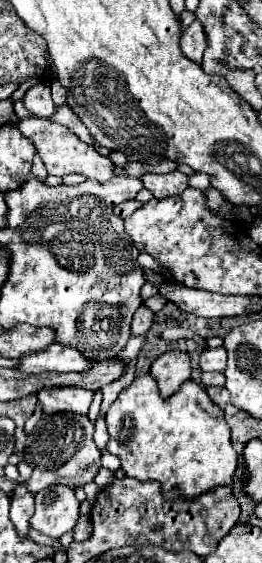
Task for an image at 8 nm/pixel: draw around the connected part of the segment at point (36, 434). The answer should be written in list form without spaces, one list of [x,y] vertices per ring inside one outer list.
[[[60,412],[52,416],[44,414],[36,424],[36,430],[28,436],[26,448],[22,452],[22,458],[26,458],[26,462],[32,466],[32,476],[30,480],[26,480],[26,488],[32,494],[36,494],[50,484],[66,484],[70,488],[78,488],[92,482],[98,470],[102,468],[100,464],[102,452],[96,448],[92,434],[94,426],[82,414],[74,412]]]

